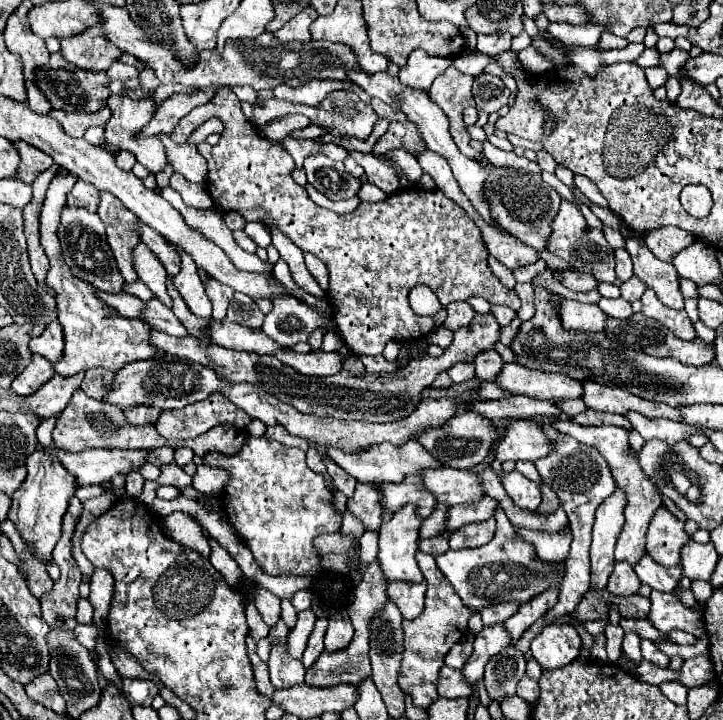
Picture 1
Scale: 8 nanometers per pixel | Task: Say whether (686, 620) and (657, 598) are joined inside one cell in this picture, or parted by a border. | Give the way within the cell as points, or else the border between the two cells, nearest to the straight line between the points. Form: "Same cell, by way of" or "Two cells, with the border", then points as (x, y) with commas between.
Same cell, by way of (668, 609)

